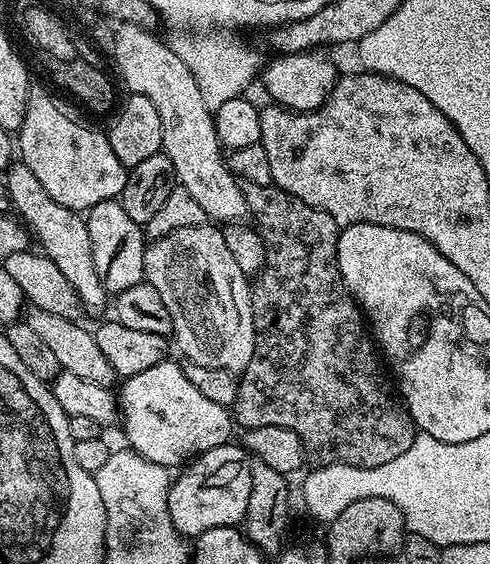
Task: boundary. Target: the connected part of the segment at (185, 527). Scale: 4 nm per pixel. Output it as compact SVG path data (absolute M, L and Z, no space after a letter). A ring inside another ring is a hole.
M227 442L197 456L180 472L178 479L176 476L170 482L169 512L179 534L196 537L207 529L237 527L244 520L247 501L251 501L251 463L244 446L233 446Z

